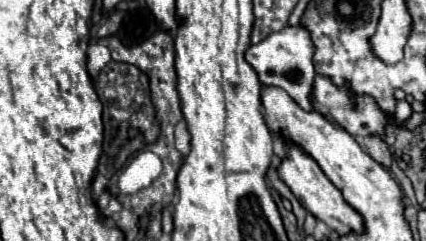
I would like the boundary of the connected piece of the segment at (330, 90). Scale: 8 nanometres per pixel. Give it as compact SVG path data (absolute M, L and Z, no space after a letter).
M316 74L310 98L312 98L312 108L316 112L320 112L322 116L326 116L326 120L330 120L332 124L338 122L338 126L342 126L344 130L348 130L352 136L376 136L376 134L384 134L386 126L390 126L394 122L394 116L386 114L372 96L354 94L350 90L348 82L338 88L328 76L322 76L322 74Z

